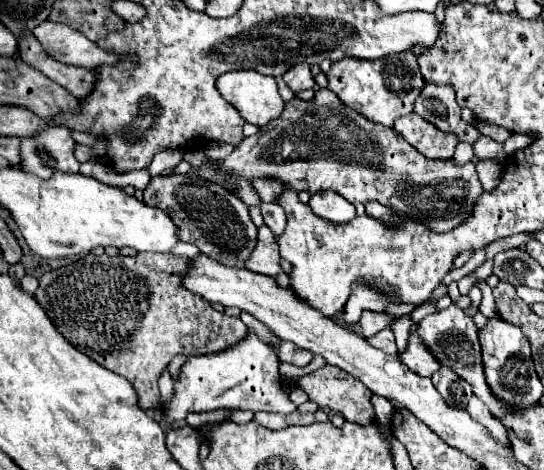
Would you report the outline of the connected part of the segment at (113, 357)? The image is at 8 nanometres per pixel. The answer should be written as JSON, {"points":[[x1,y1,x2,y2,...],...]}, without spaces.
{"points":[[90,253,72,265,44,273,34,297,78,351,126,377,138,393,138,405,148,411,160,407,158,377,176,355,218,353,248,335,248,327,238,317,218,313,182,285,188,269,190,259,172,253,136,257]]}

